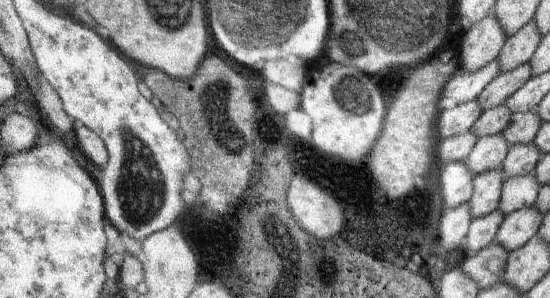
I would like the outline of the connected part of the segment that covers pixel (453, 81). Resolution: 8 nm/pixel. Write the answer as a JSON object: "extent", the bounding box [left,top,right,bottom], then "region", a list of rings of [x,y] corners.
{"extent":[442,59,501,104],"region":[[[495,59],[477,72],[455,74],[444,86],[442,98],[451,98],[457,104],[471,102],[485,90],[491,80],[497,78],[499,73],[501,73],[501,66],[499,66],[499,59]]]}

